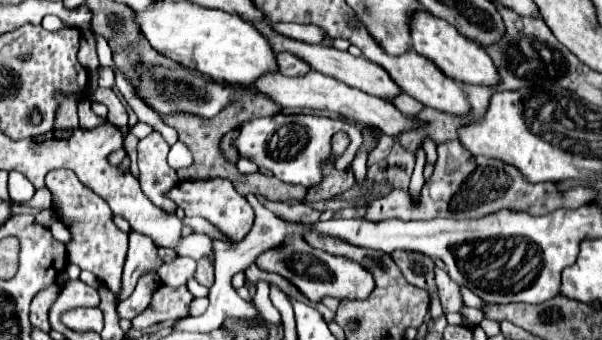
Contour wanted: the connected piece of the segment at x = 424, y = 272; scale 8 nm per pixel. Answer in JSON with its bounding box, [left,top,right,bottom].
[390,250,442,320]

